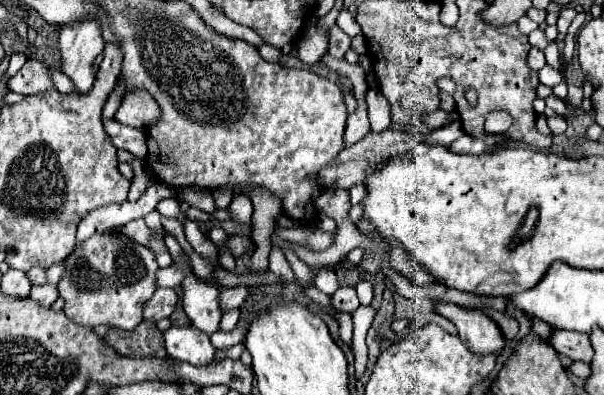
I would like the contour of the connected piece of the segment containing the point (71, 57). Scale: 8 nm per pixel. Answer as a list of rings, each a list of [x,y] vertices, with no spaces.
[[[85,18],[59,28],[59,50],[63,58],[63,72],[73,80],[81,94],[91,92],[95,74],[91,70],[93,60],[103,52],[105,40],[101,22],[97,18]]]

